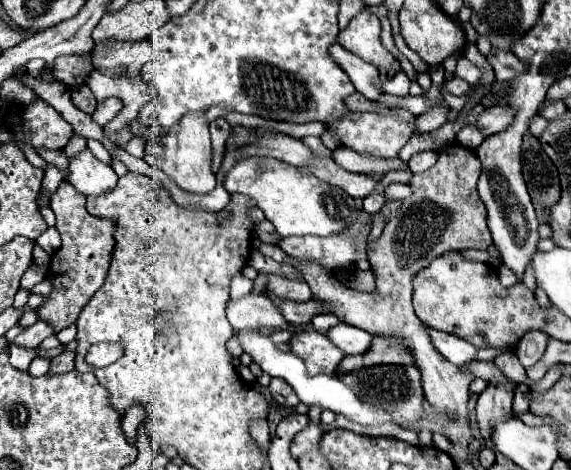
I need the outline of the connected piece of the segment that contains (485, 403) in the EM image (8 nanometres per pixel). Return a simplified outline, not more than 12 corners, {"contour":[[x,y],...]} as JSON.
{"contour":[[487,385],[477,401],[477,421],[485,445],[499,419],[511,417],[511,385]]}

